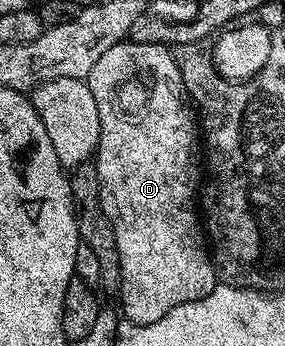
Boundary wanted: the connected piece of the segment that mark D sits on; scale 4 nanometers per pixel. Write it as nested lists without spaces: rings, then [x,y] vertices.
[[[124,40],[113,44],[113,48],[109,48],[109,52],[105,52],[105,56],[101,56],[101,60],[97,60],[97,64],[93,64],[93,68],[87,74],[85,81],[87,87],[93,92],[93,100],[97,100],[99,149],[94,153],[93,161],[97,168],[99,187],[101,188],[101,208],[105,212],[105,216],[109,216],[109,220],[113,224],[113,232],[117,236],[117,252],[119,253],[119,267],[121,268],[117,297],[123,301],[121,314],[126,321],[136,322],[139,326],[153,324],[153,320],[161,320],[161,316],[165,316],[173,308],[177,308],[181,304],[189,304],[193,300],[201,300],[206,294],[213,292],[213,288],[217,285],[217,271],[212,255],[209,253],[208,243],[205,241],[201,214],[197,209],[197,191],[201,186],[199,166],[195,163],[197,118],[189,105],[187,89],[183,83],[179,65],[175,62],[174,53],[161,42]]]

